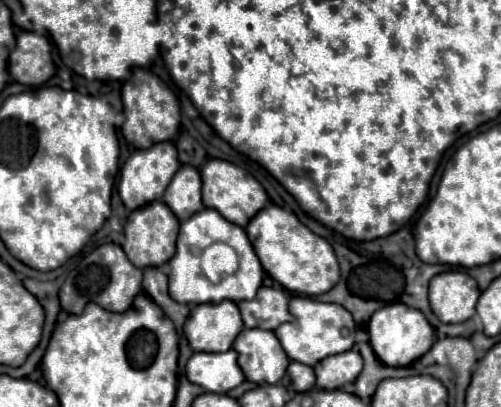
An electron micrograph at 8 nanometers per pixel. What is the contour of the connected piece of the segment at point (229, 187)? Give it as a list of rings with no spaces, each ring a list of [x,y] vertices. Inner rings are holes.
[[[209,158],[201,166],[201,180],[203,180],[203,204],[205,208],[213,208],[219,214],[223,214],[229,222],[235,222],[237,226],[245,228],[247,222],[269,202],[267,192],[263,186],[243,168],[227,162],[227,160],[217,160]]]

